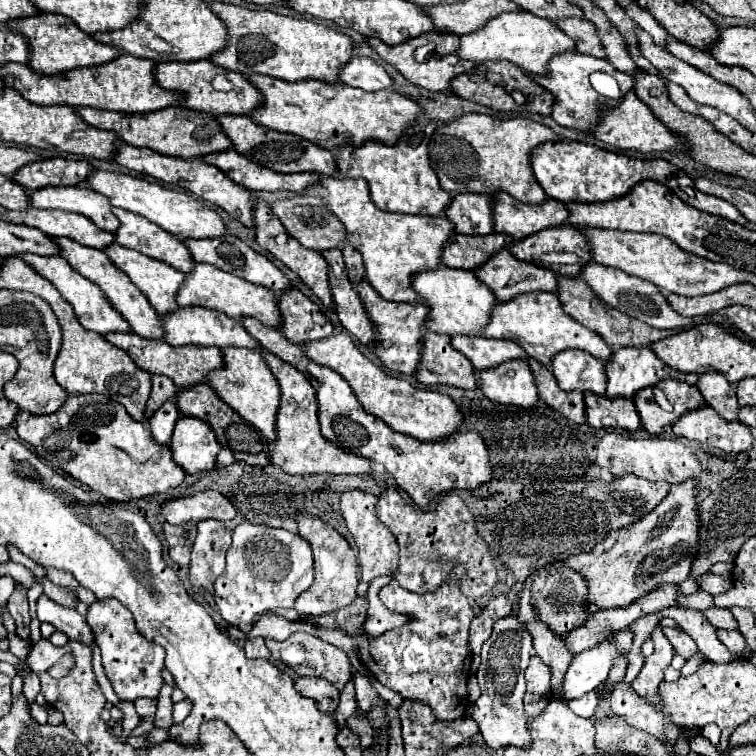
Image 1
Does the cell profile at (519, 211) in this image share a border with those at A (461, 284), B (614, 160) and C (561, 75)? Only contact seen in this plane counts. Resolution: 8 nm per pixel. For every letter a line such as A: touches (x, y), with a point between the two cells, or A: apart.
A: apart
B: touches (557, 199)
C: apart

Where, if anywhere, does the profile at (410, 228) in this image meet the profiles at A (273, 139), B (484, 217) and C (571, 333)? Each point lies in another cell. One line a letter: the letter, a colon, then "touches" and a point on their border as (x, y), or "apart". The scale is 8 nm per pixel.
A: touches (328, 175)
B: touches (450, 221)
C: apart

